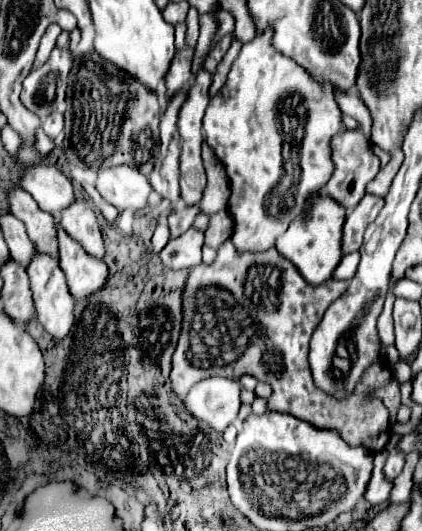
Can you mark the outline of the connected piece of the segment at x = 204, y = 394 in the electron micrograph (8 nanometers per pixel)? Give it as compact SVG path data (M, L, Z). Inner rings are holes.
M203 379L195 383L183 399L185 409L211 429L225 429L239 413L239 383L231 379Z

